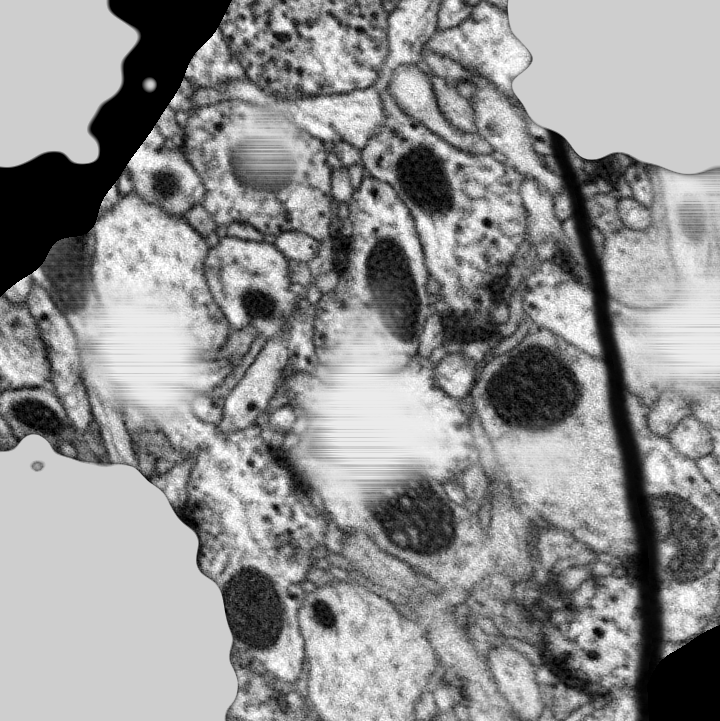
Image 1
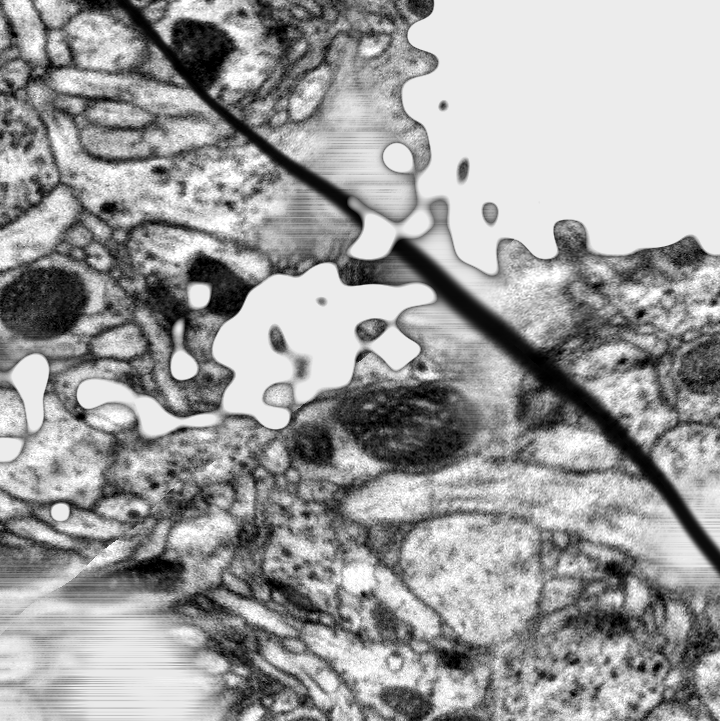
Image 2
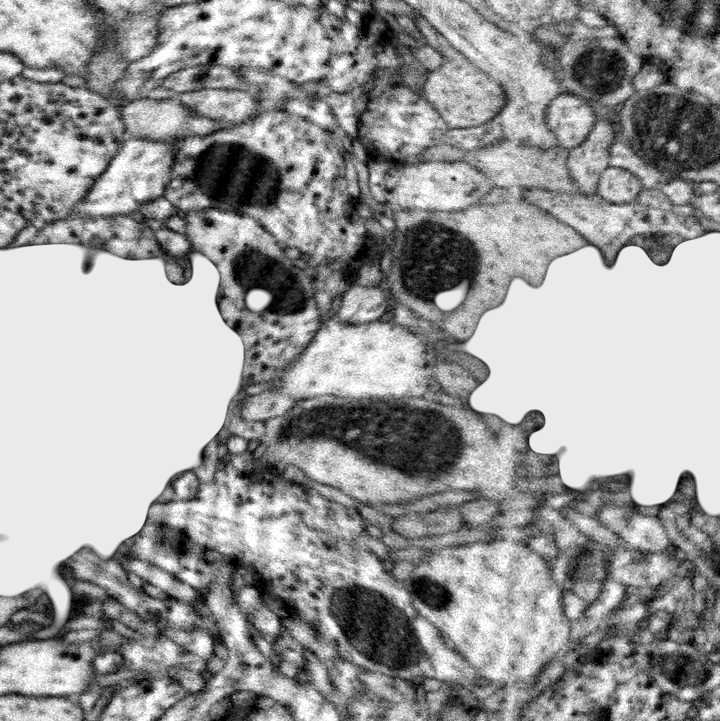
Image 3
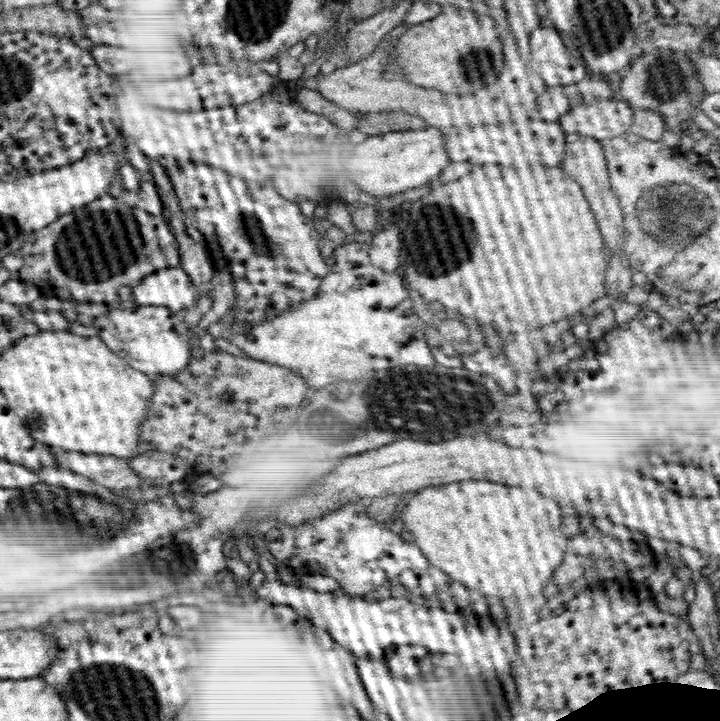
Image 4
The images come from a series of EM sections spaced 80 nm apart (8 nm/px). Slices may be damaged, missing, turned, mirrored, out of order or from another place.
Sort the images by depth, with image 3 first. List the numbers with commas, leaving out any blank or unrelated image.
3, 1, 2, 4

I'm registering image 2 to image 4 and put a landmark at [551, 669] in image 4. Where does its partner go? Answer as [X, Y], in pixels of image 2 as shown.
[521, 710]

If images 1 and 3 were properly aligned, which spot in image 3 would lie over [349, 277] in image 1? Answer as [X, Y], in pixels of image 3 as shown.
[223, 301]

